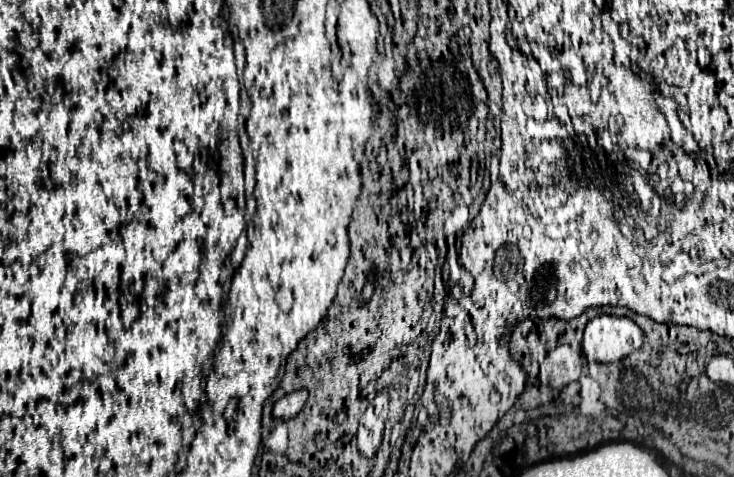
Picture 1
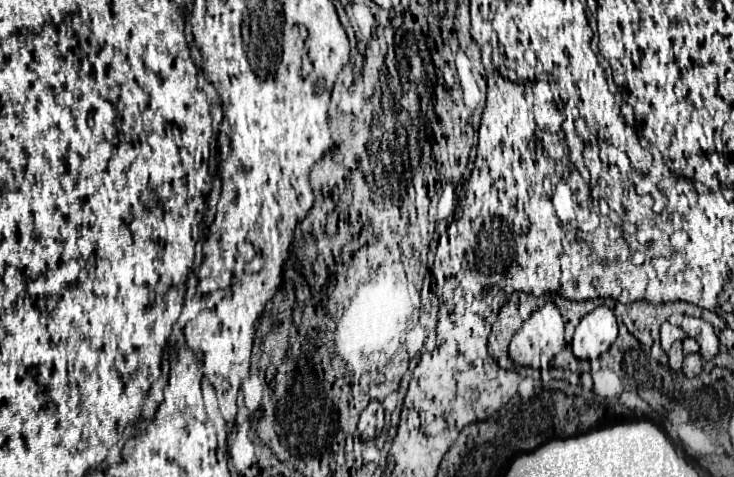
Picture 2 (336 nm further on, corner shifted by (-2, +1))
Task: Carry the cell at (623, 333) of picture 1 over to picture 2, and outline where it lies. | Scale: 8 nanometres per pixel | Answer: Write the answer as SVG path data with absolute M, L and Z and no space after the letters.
M596 307L576 325L572 337L572 351L578 359L596 359L618 337L616 317L608 307Z

